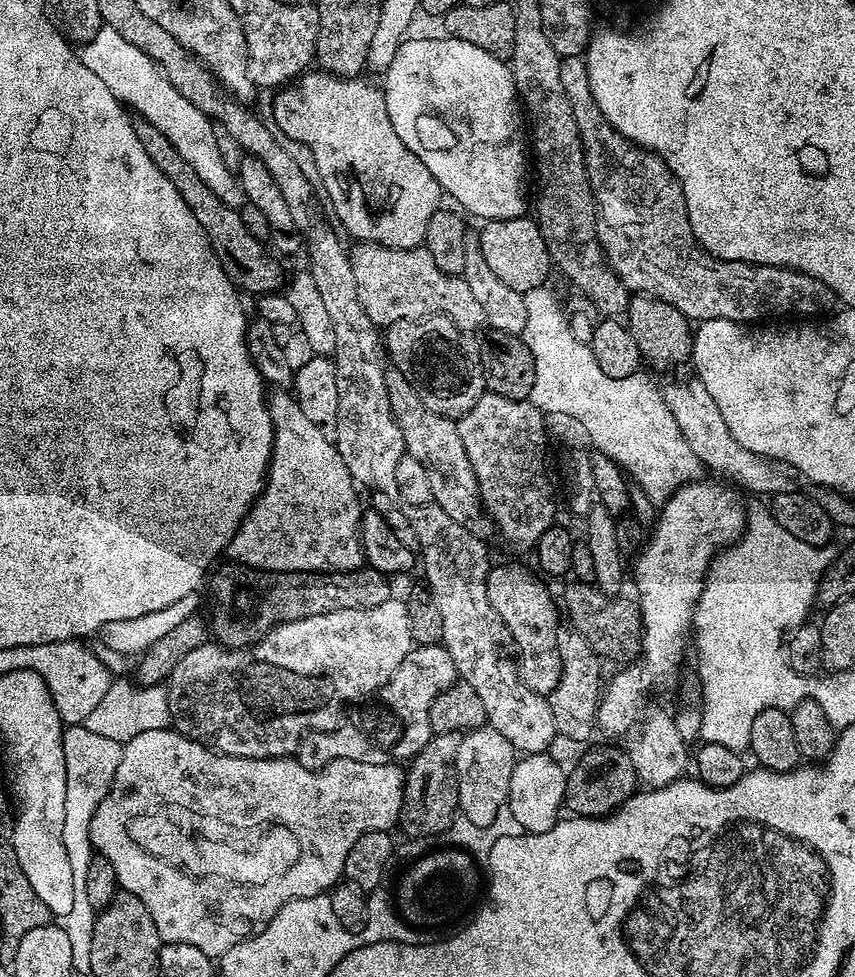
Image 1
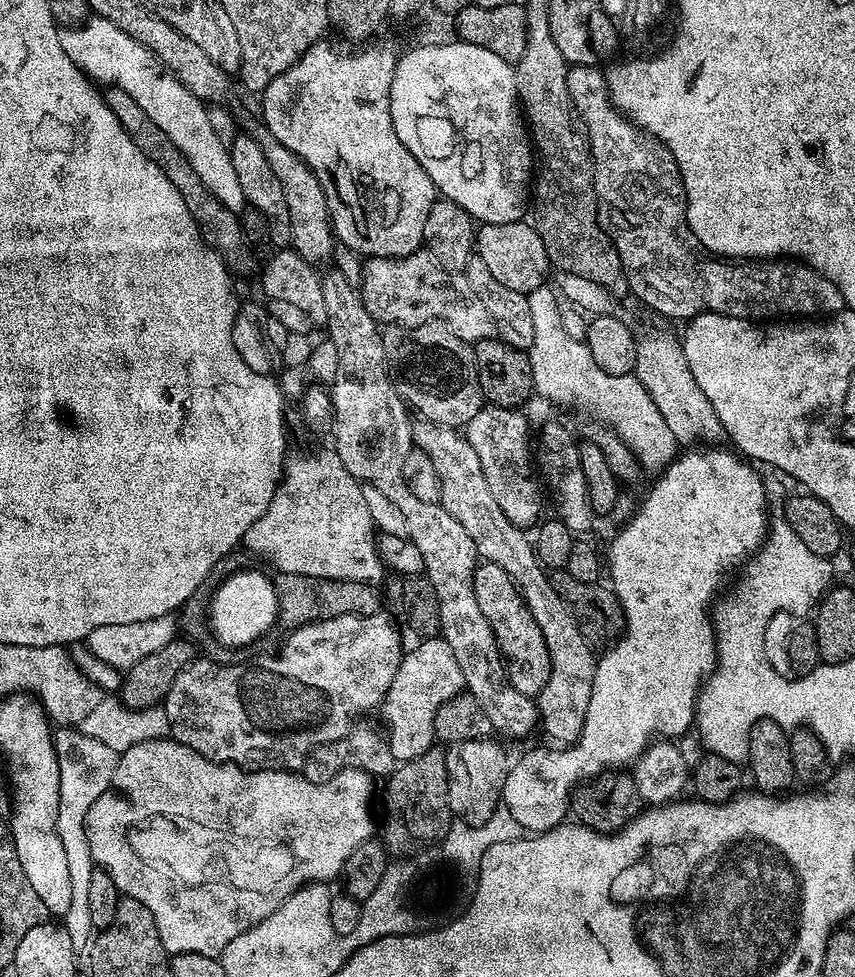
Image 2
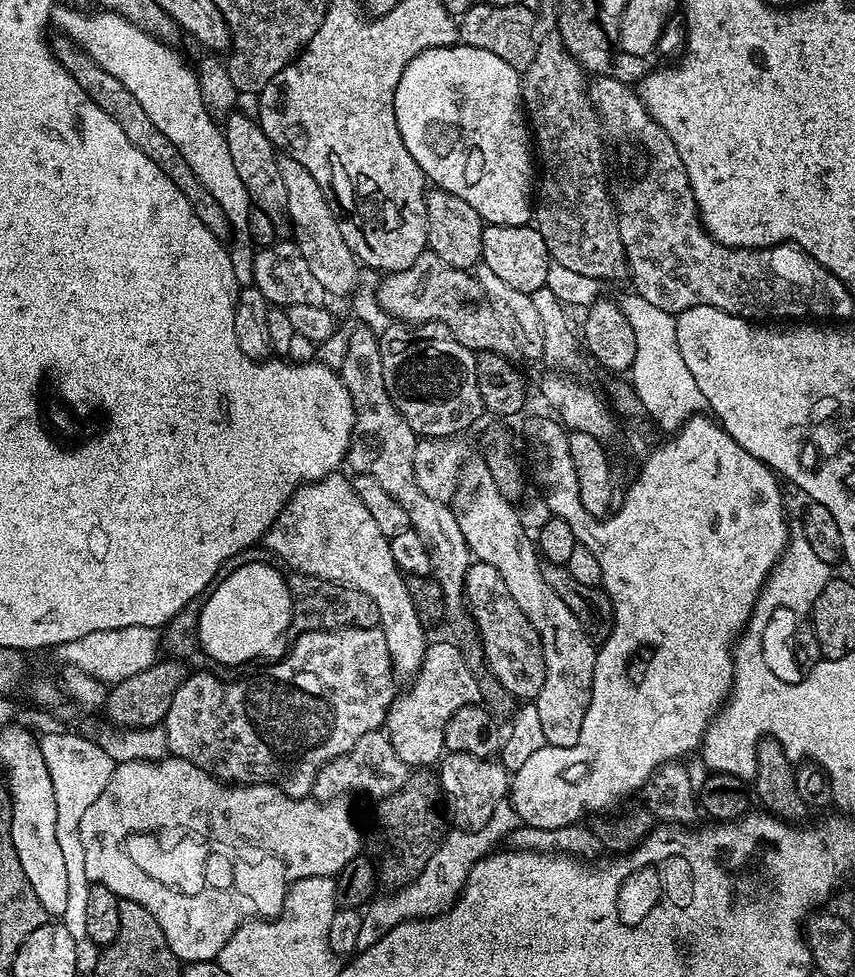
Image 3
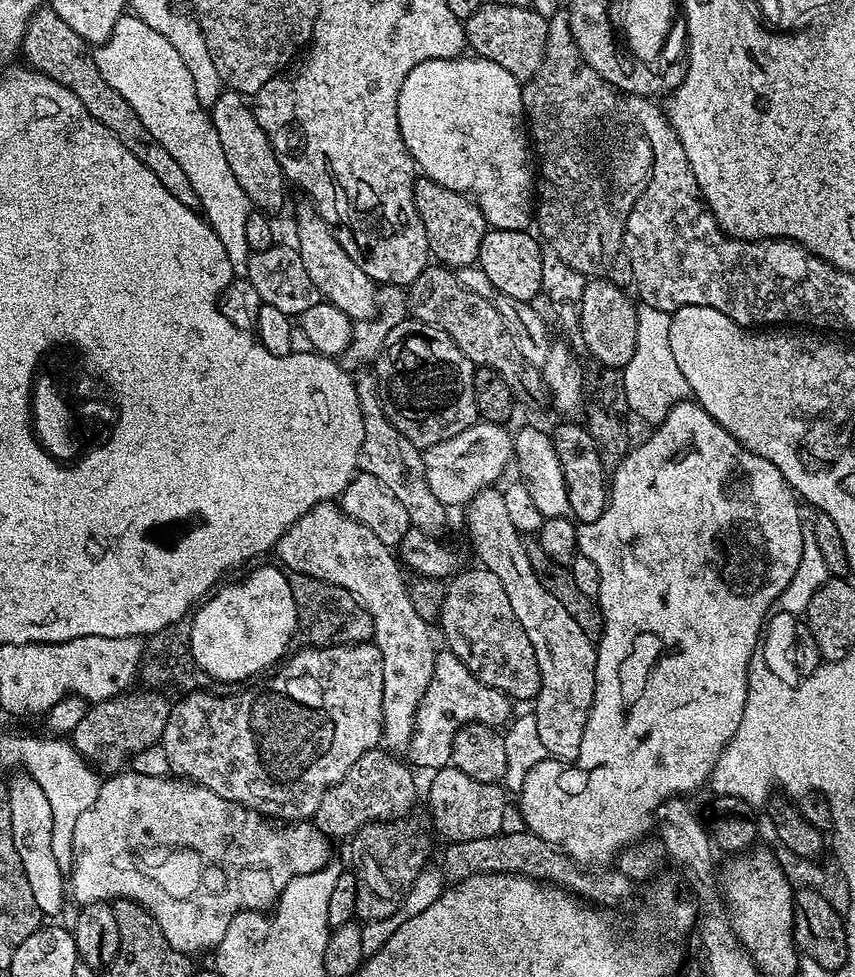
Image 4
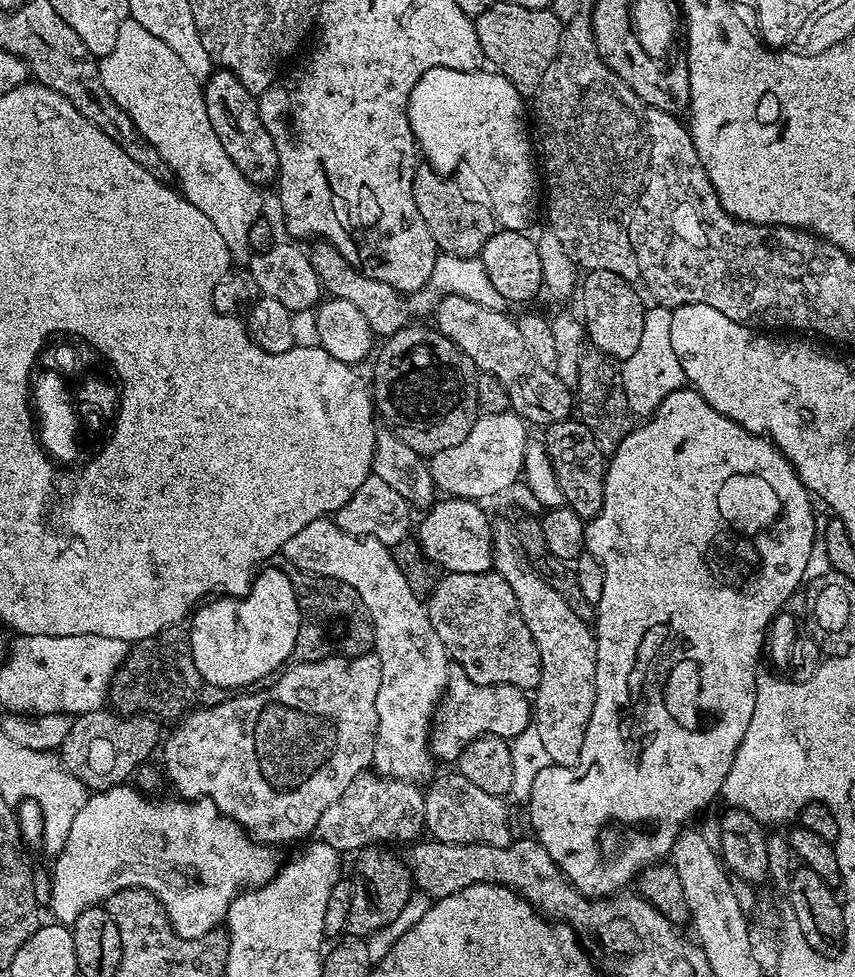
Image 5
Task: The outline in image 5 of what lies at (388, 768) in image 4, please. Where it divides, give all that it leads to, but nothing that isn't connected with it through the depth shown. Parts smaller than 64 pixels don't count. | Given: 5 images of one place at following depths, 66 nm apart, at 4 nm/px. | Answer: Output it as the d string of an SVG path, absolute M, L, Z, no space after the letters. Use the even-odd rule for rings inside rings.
M365 770L346 786L338 802L330 802L330 806L322 810L315 835L341 854L356 854L369 846L384 846L387 840L419 841L426 832L424 792L416 788L419 787L411 780L391 780L389 776Z

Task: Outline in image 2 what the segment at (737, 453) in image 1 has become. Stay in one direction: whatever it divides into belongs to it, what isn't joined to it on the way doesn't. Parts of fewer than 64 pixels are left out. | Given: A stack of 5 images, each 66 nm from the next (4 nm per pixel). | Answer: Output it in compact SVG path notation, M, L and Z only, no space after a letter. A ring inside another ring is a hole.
M652 328L644 337L636 341L637 360L634 375L646 386L646 394L654 398L654 406L666 418L666 426L670 426L677 445L692 446L695 440L712 442L722 429L718 422L718 414L714 414L714 406L710 406L710 398L702 394L698 382L694 382L694 374L690 374L690 366L686 362L684 346L679 335L676 336L668 328Z

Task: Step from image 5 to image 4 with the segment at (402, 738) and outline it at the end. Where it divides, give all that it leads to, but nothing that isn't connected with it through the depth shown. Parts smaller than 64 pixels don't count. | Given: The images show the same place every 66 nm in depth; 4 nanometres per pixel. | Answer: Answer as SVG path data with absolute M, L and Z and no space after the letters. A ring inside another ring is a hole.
M325 502L314 506L302 518L289 526L286 534L276 544L275 549L283 553L290 571L298 571L315 579L325 580L327 584L337 584L350 590L358 597L364 608L373 618L374 642L382 654L382 714L384 715L384 734L382 744L388 750L407 749L412 740L412 732L416 729L416 711L426 694L426 686L430 686L438 648L432 645L432 632L429 621L418 618L418 610L410 602L408 585L402 573L401 565L394 555L393 549L374 534L362 522L353 516L344 515L335 503Z

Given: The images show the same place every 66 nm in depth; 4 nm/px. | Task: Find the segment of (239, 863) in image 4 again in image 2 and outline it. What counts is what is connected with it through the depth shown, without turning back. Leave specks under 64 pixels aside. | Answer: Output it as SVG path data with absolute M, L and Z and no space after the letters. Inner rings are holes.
M171 738L161 740L143 741L138 745L132 745L125 752L119 753L112 784L90 806L90 814L86 814L84 829L86 838L90 842L90 854L93 865L104 869L110 878L114 878L114 886L124 895L140 900L150 914L154 914L154 922L158 926L158 934L162 938L165 950L172 956L178 954L206 954L207 956L219 957L221 952L238 938L246 930L250 930L255 924L260 924L290 894L294 894L305 884L319 884L332 882L339 877L346 866L346 858L362 846L362 842L373 839L372 832L372 784L374 777L361 768L343 768L330 780L322 784L315 784L305 780L303 775L295 771L280 771L278 769L258 769L251 771L236 764L216 763L196 753L192 749L178 743Z

